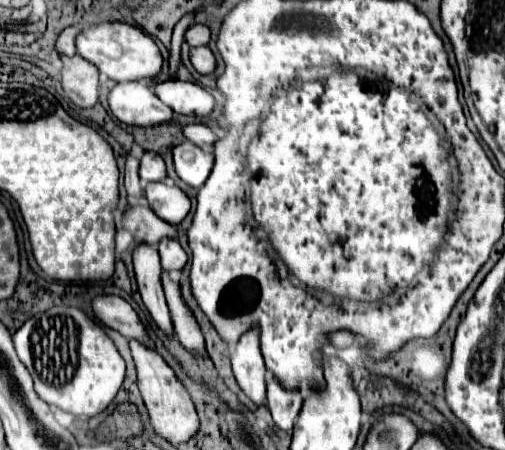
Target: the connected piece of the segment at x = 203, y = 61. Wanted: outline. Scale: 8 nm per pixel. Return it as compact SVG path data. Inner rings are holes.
M208 47L190 49L190 63L198 73L212 73L216 67L216 59Z

